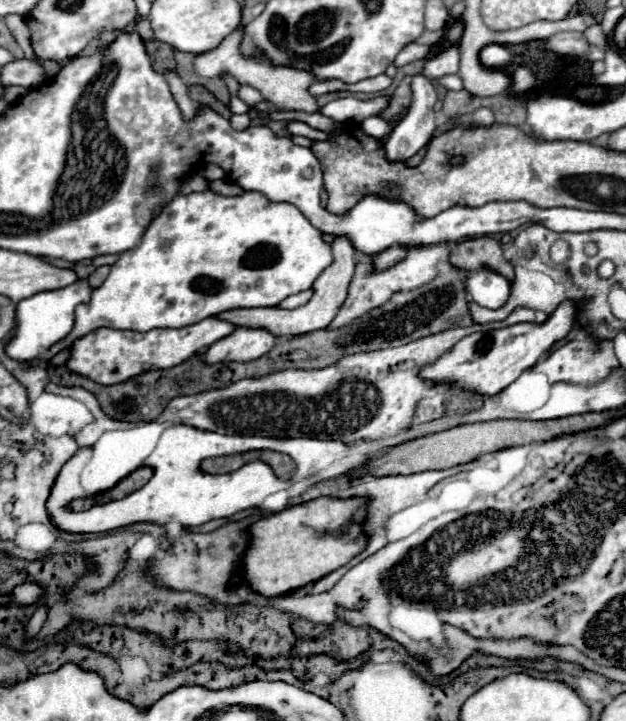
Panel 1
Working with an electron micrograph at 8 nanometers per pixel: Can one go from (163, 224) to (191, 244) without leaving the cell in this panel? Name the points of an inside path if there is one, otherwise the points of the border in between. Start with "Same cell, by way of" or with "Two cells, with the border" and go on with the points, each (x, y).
Same cell, by way of (188, 242)

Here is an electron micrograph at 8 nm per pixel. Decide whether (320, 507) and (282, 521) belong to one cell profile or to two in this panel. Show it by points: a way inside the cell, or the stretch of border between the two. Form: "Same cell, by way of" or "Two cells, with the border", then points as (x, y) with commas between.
Same cell, by way of (303, 518)

